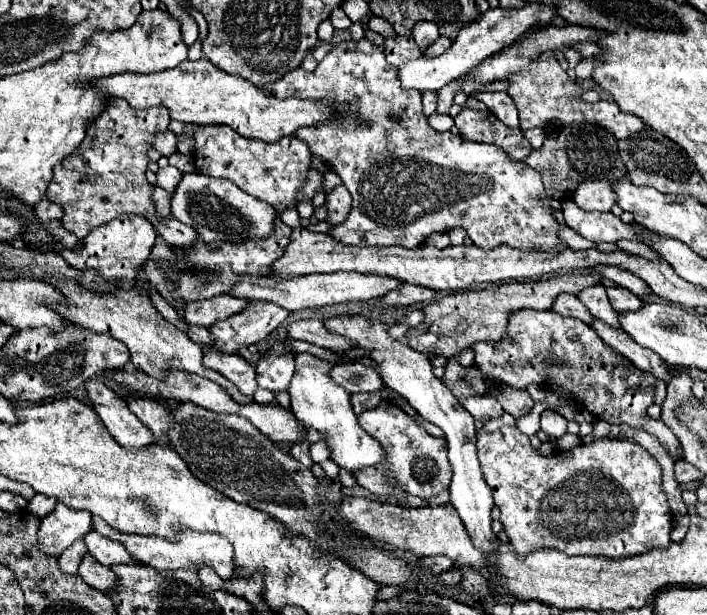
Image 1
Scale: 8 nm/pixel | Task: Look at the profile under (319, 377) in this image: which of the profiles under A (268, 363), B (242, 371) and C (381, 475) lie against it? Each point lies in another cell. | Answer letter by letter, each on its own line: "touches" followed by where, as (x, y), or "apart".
A: touches (293, 372)
B: apart
C: touches (377, 441)

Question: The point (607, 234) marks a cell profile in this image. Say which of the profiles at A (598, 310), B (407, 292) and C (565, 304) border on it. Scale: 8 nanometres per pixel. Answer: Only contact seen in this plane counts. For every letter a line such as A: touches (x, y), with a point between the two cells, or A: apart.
A: apart
B: apart
C: apart

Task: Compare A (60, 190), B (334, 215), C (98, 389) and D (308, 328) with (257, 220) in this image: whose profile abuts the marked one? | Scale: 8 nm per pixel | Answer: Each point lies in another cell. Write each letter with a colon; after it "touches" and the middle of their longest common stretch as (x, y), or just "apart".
A: touches (186, 224)
B: apart
C: apart
D: apart

